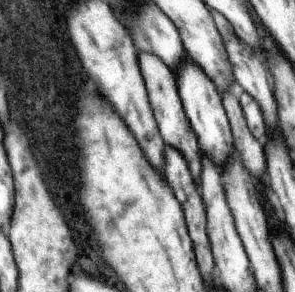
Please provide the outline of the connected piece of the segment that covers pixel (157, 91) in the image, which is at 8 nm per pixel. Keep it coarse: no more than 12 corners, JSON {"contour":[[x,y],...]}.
{"contour":[[138,53],[160,138],[187,162],[198,184],[201,156],[173,72]]}

